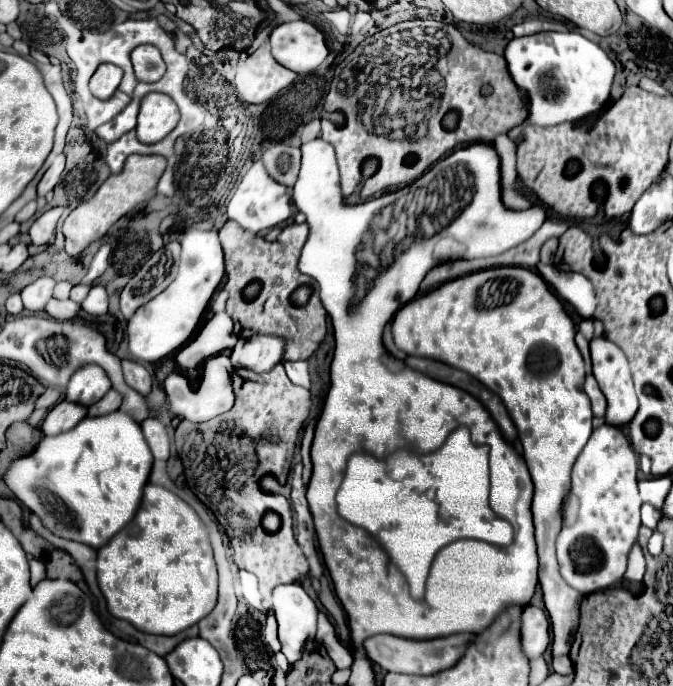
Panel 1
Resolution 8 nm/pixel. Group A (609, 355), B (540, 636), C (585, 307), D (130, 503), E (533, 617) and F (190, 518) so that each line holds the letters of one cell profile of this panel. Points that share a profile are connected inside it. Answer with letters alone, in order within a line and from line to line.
A
B E
C
D
F

